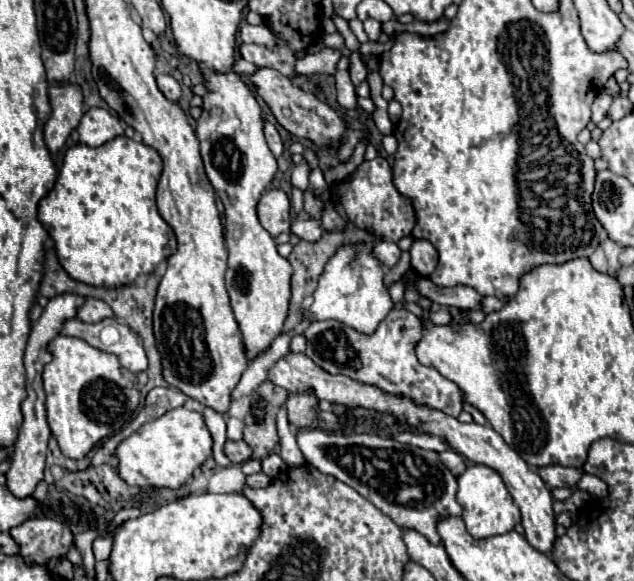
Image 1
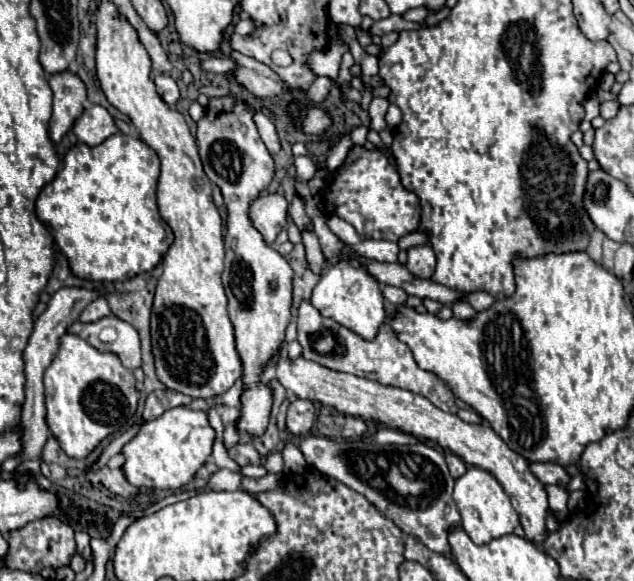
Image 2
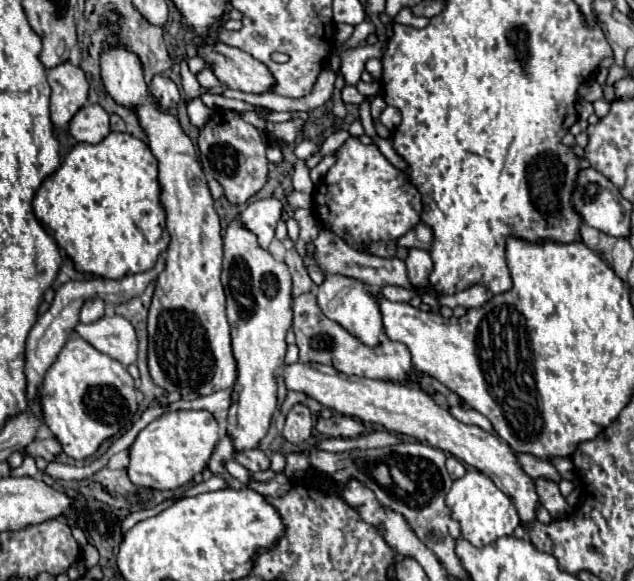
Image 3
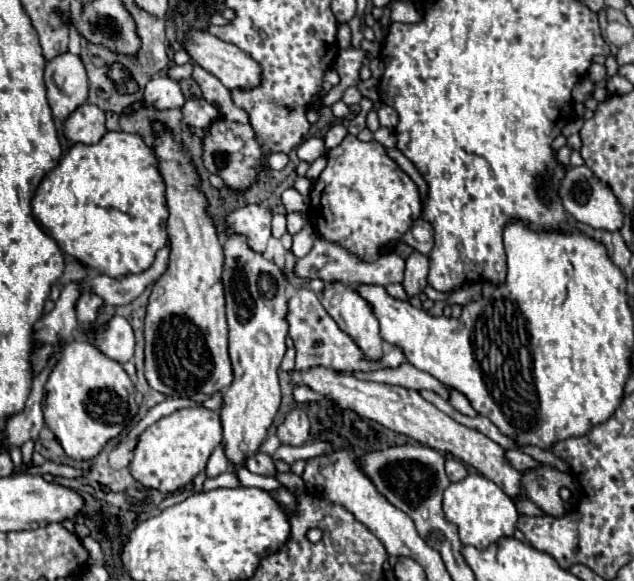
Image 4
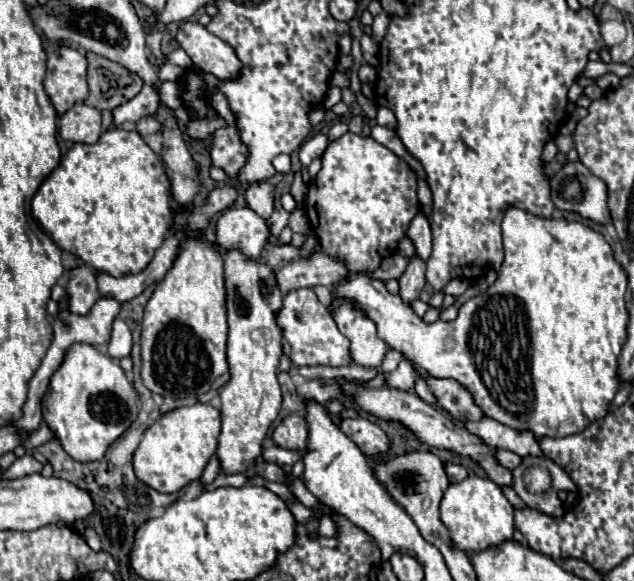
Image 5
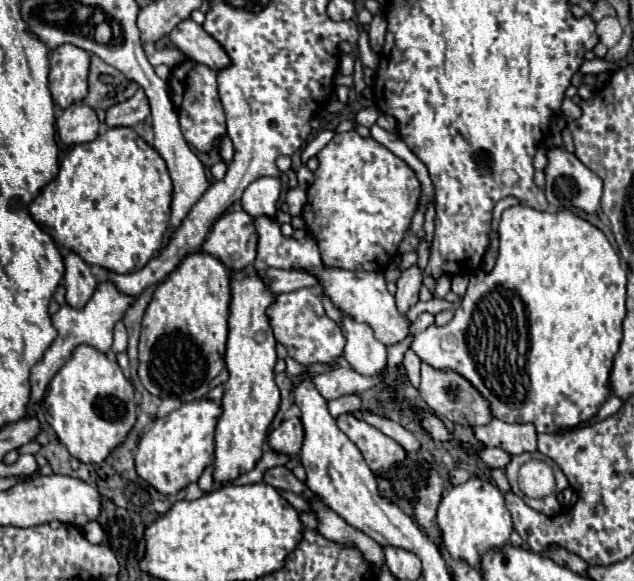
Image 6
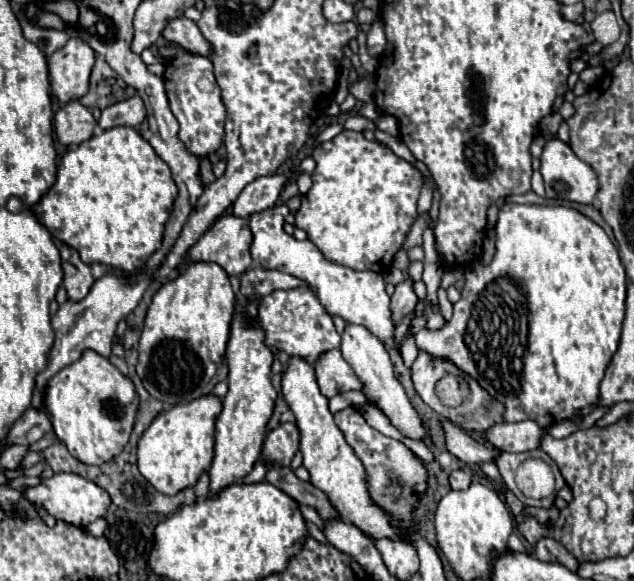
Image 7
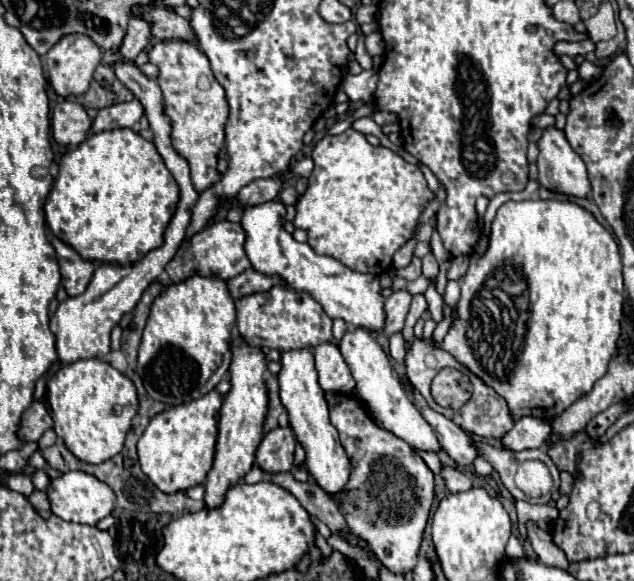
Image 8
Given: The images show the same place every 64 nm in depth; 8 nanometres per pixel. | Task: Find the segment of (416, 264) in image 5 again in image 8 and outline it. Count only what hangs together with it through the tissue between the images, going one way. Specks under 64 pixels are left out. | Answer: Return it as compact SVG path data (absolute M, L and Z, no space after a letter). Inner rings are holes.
M398 290L390 298L386 298L386 302L384 302L386 320L384 320L384 330L382 330L384 336L390 338L392 334L396 334L404 328L404 320L406 320L408 308L410 308L410 300L412 300L412 294L406 290Z

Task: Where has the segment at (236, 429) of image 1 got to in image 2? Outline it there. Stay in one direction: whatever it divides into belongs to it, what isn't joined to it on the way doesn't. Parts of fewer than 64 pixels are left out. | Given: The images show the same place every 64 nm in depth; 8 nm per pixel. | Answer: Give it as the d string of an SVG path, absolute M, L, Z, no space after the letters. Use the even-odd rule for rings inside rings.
M236 422L228 424L226 430L224 430L224 448L230 450L232 446L236 446L240 442L240 432L236 430Z

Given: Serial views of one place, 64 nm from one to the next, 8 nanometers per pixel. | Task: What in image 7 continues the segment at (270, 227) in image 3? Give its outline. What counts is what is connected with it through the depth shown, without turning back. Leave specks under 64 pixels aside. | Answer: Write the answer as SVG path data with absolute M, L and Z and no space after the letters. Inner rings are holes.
M222 216L214 222L214 226L210 226L202 238L188 248L186 252L186 262L178 266L178 270L184 270L186 264L190 262L214 262L220 268L224 268L224 272L228 276L240 276L242 272L246 272L252 266L252 258L250 258L250 242L252 242L252 232L248 228L248 222L236 216Z

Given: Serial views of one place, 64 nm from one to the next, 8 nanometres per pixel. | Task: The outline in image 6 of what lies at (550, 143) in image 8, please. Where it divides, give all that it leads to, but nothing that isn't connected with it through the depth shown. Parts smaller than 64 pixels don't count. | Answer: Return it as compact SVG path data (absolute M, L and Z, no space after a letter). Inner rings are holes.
M550 146L548 148L548 164L544 168L546 174L546 200L548 204L556 206L556 208L582 208L586 212L598 212L600 208L600 198L602 198L602 180L588 170L574 154L570 154L564 148L558 146Z

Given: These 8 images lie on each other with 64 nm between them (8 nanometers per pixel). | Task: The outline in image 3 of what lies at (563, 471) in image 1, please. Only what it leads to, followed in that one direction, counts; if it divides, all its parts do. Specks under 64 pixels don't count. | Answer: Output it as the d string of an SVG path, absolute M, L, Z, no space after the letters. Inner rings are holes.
M514 454L518 464L522 466L522 470L530 476L530 478L550 478L554 482L560 482L560 474L556 472L556 468L548 462L548 460L540 460L540 458L532 458L532 454Z

